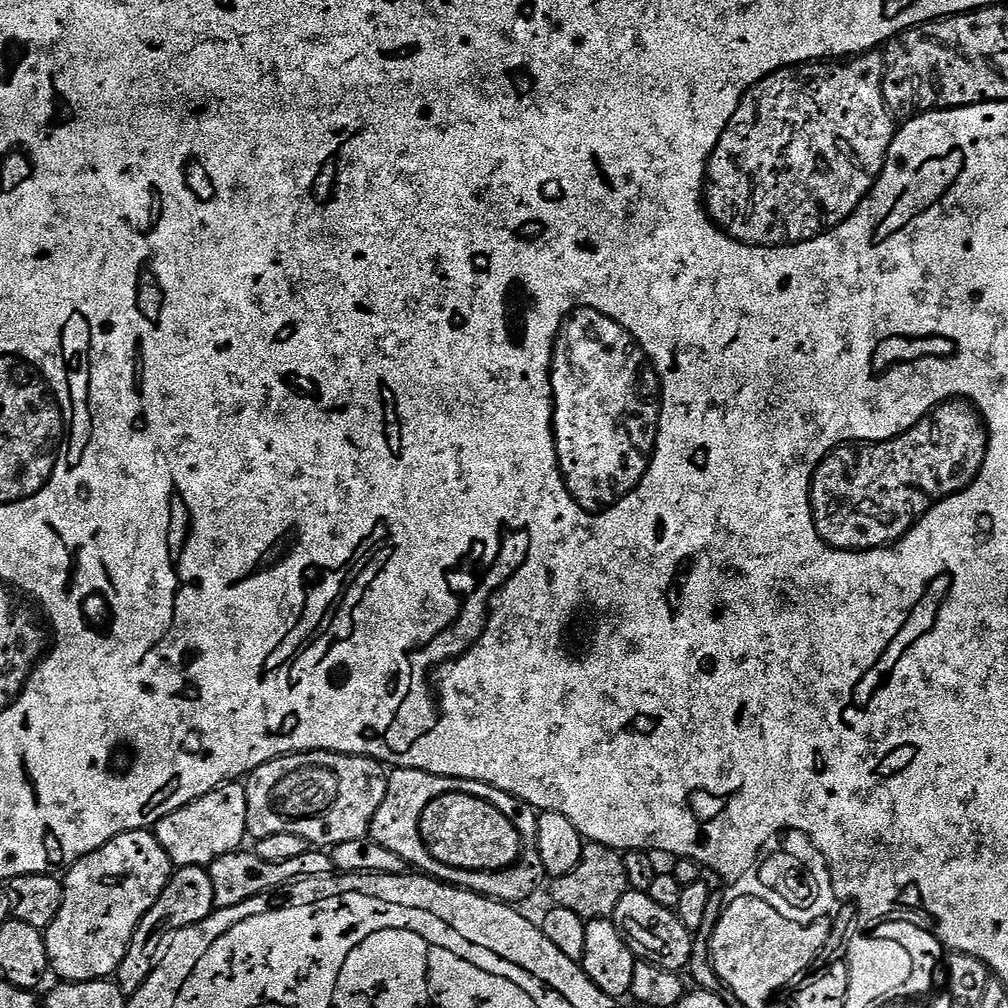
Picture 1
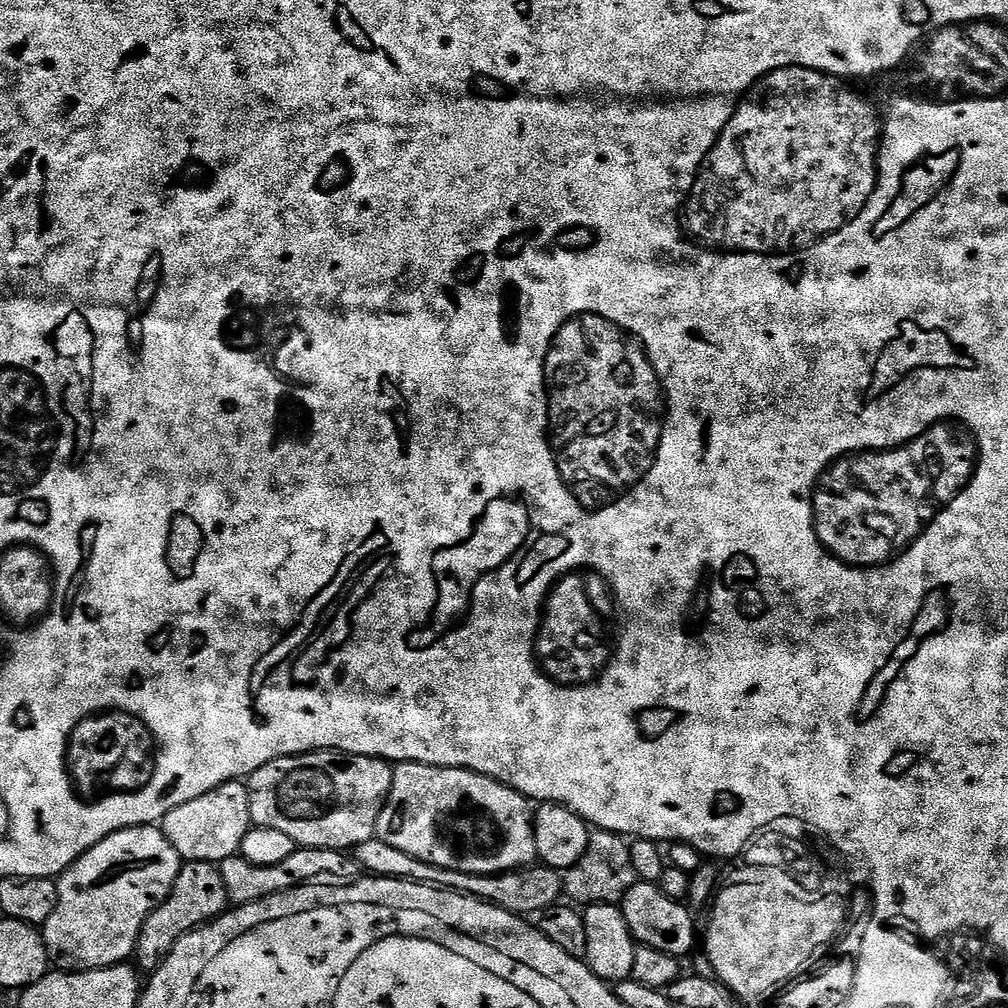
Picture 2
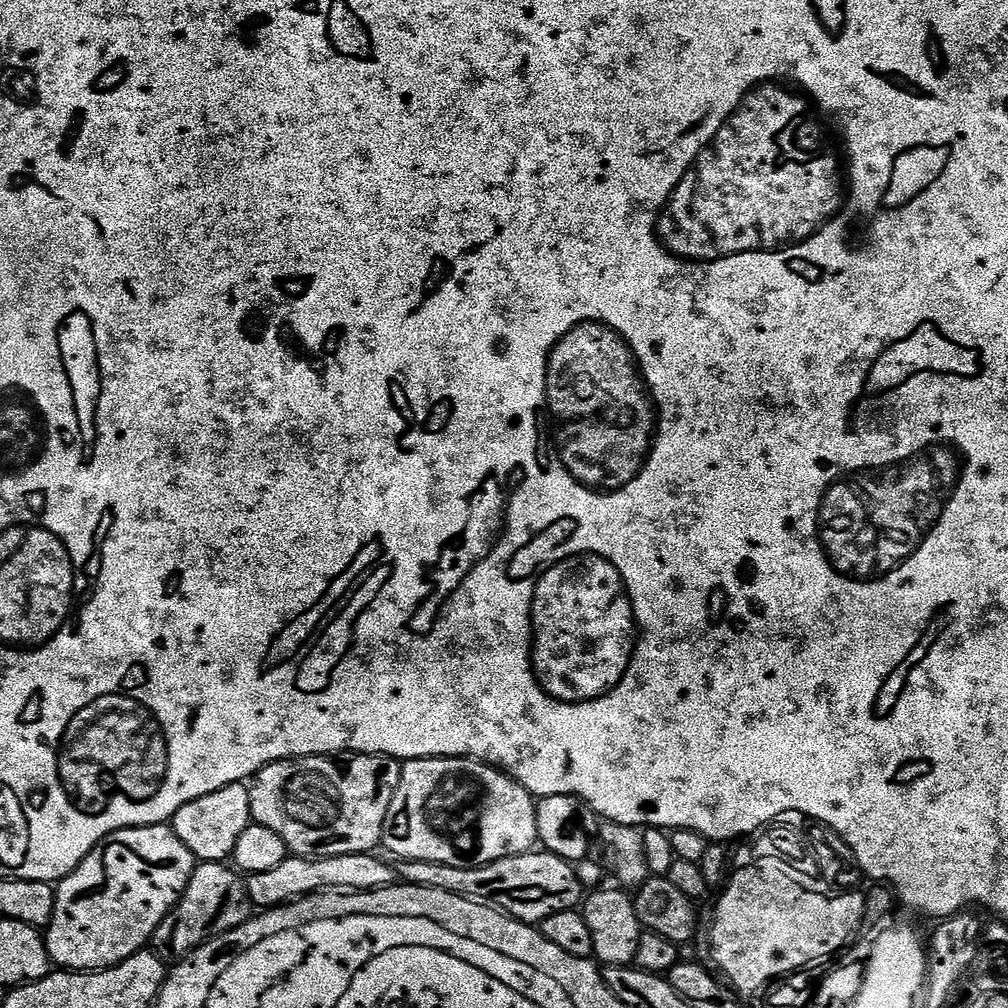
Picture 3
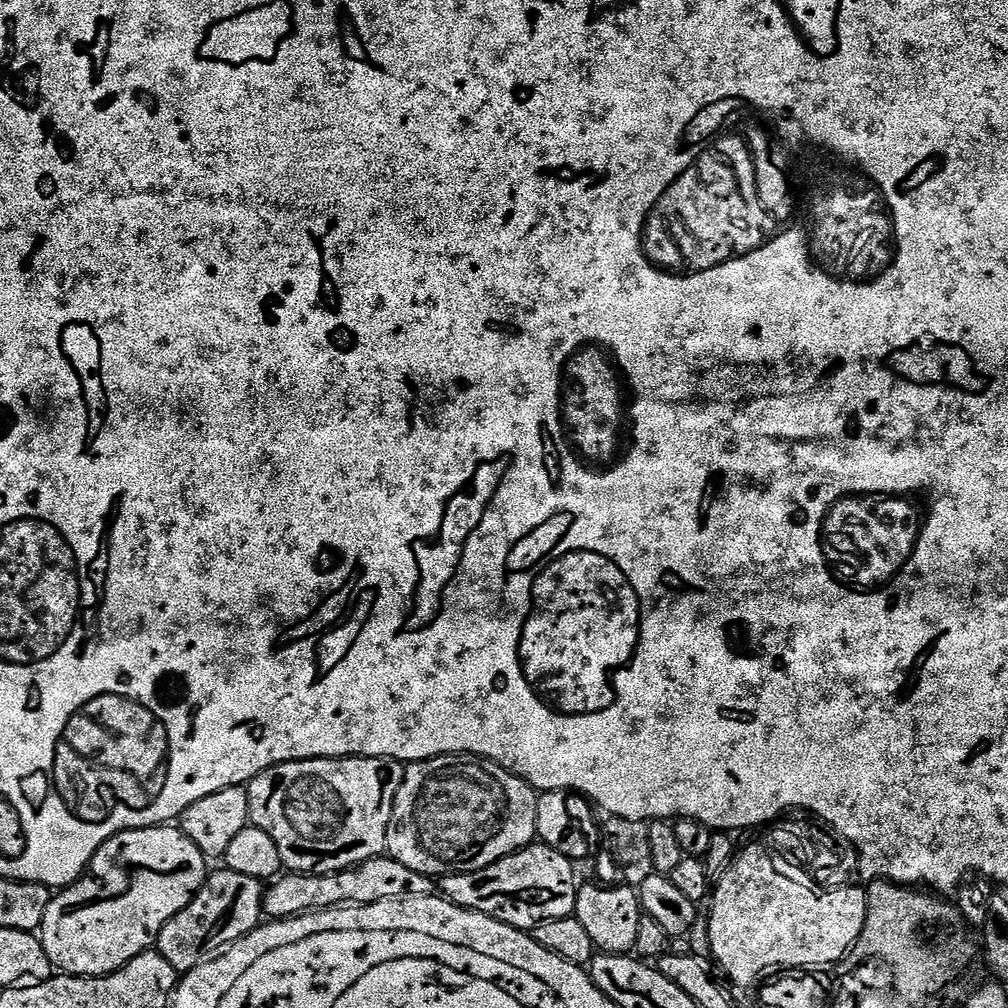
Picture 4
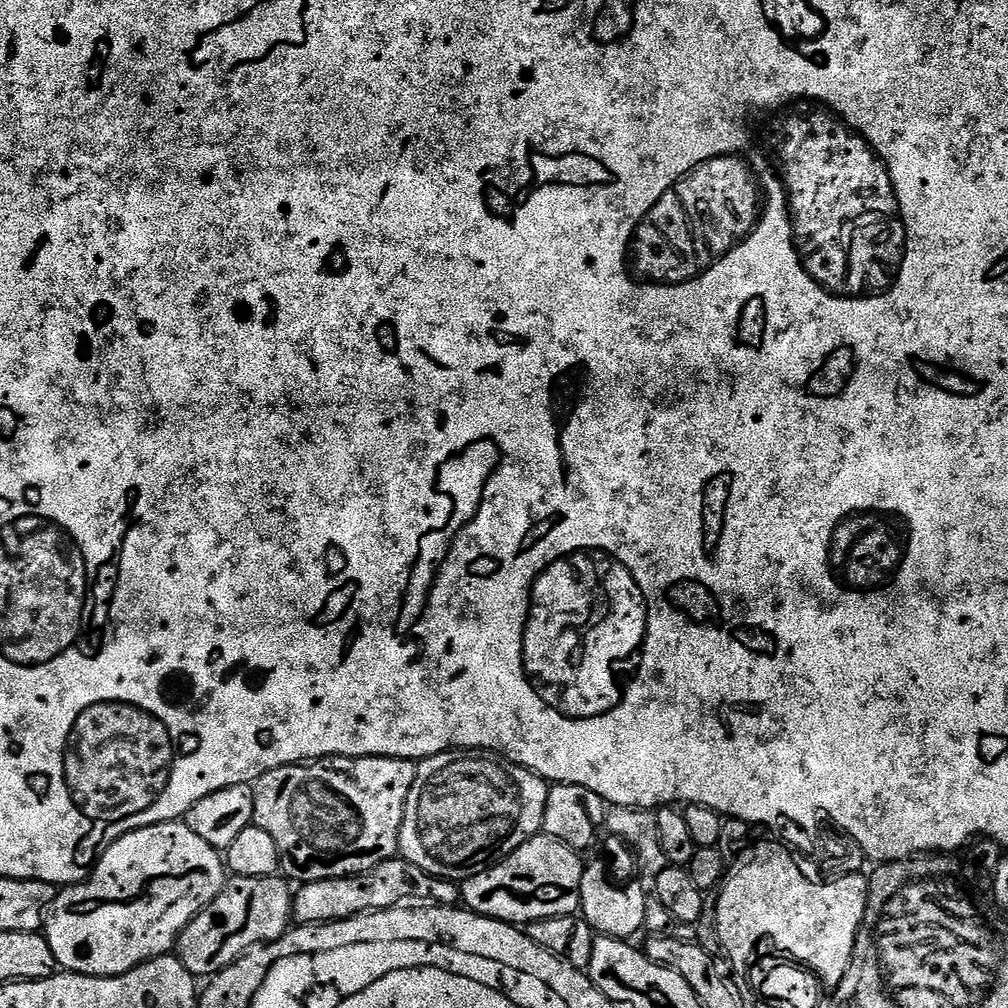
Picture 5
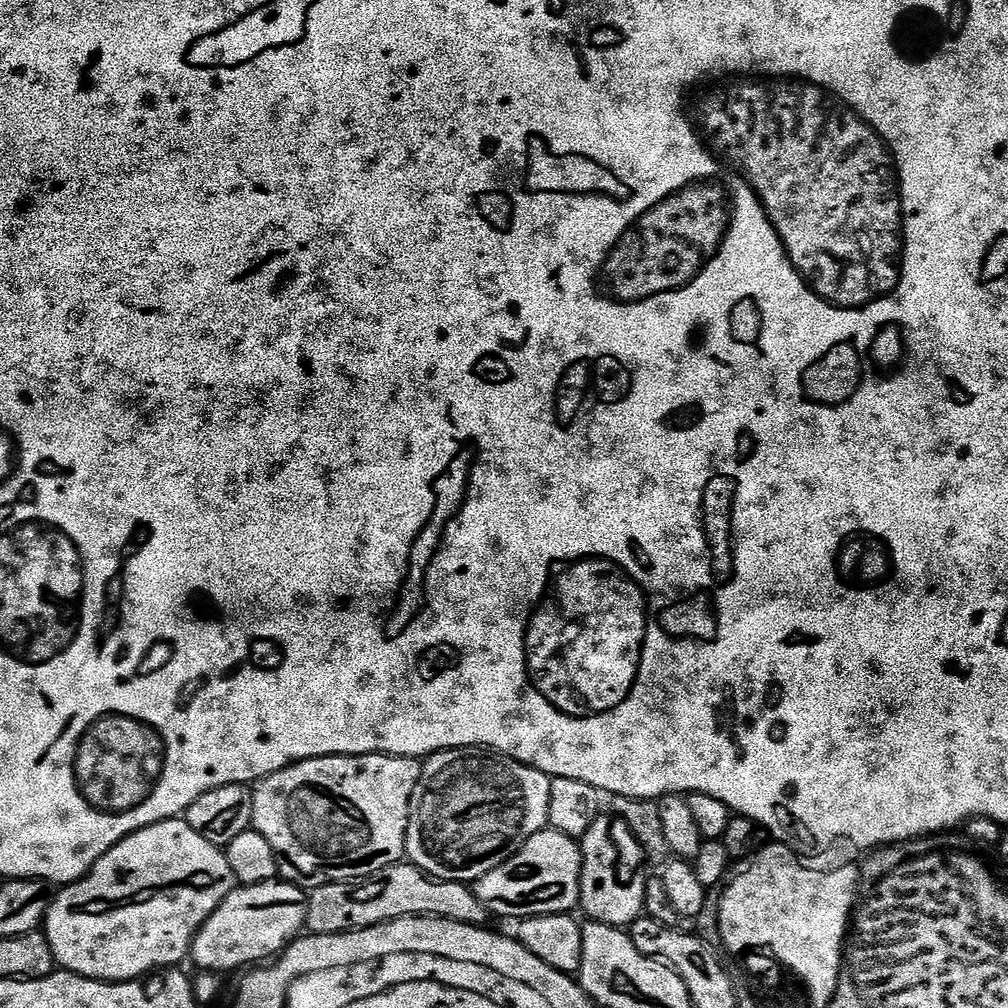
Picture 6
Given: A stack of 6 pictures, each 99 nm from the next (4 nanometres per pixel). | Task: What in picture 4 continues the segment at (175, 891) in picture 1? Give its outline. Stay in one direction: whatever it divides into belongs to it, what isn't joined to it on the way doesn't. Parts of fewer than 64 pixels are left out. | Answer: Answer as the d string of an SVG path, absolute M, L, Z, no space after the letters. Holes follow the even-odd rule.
M220 866L217 872L216 869L209 871L208 881L204 883L200 893L190 902L190 906L186 906L186 910L174 914L174 918L170 918L170 922L166 922L162 934L156 939L155 951L160 952L162 958L166 958L166 962L170 962L170 966L174 966L177 974L194 970L199 964L211 960L213 956L223 952L225 948L260 927L265 919L265 891L265 885L258 878L238 874L226 866Z

